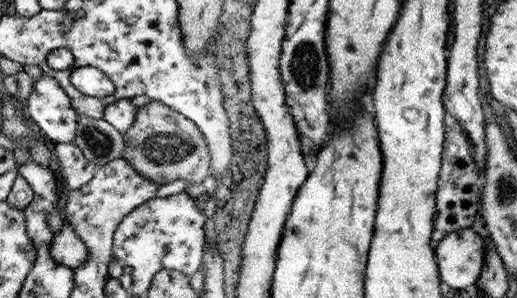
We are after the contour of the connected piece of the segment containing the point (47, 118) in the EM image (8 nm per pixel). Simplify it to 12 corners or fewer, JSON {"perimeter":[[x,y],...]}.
{"perimeter":[[42,75],[24,108],[51,145],[74,142],[78,111],[58,80]]}

